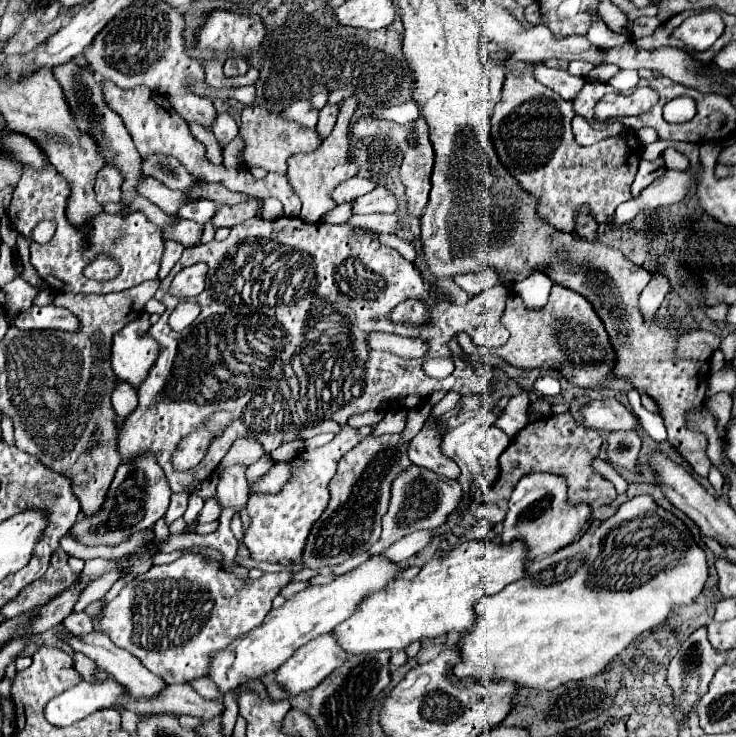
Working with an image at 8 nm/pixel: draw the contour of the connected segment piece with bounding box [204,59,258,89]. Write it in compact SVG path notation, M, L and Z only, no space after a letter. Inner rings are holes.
M212 59L204 65L206 71L206 83L212 89L228 89L228 87L242 87L242 85L254 85L258 81L258 75L244 75L244 77L224 77L222 75L222 59Z

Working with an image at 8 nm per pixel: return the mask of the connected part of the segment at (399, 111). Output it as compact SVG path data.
M406 103L406 105L396 105L396 107L388 107L388 109L372 109L368 113L372 119L390 119L390 121L396 121L396 123L408 123L408 121L414 121L420 117L420 111L414 103Z

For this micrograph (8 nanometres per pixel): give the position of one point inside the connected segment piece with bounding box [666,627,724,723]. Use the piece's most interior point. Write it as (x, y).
(693, 666)

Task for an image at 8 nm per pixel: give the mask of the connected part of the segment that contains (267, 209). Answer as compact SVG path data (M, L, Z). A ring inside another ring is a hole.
M270 197L270 199L264 201L264 209L262 209L264 219L278 219L282 215L284 215L284 211L282 211L282 203L278 199Z

